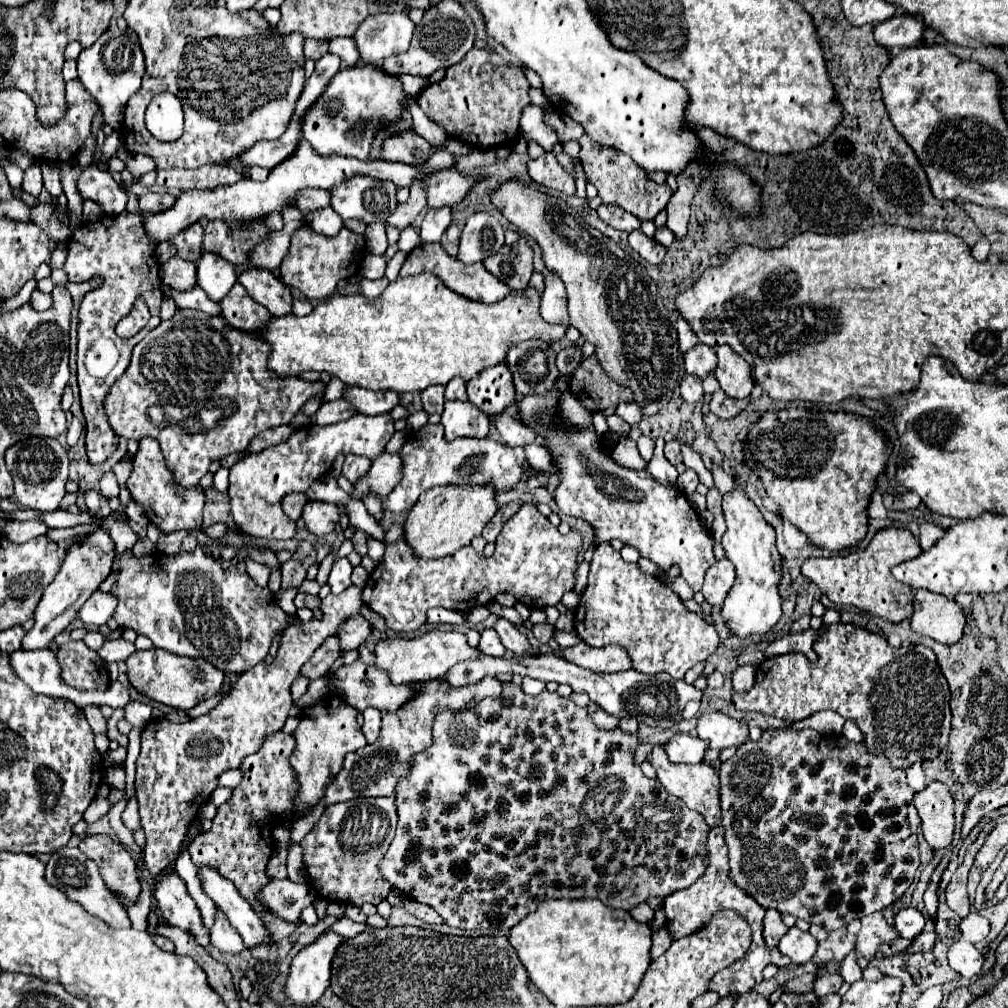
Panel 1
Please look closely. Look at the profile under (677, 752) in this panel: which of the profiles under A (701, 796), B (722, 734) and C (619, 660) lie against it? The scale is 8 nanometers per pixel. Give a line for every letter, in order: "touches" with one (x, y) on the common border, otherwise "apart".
A: touches (678, 763)
B: touches (703, 739)
C: apart

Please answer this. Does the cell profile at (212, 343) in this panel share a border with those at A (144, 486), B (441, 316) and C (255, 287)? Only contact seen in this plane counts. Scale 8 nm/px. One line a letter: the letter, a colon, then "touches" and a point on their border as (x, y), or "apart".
A: touches (166, 462)
B: touches (268, 356)
C: apart

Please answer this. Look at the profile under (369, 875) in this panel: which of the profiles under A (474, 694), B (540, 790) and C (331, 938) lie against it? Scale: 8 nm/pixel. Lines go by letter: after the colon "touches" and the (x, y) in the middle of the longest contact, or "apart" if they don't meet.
A: touches (360, 797)
B: touches (389, 845)
C: apart

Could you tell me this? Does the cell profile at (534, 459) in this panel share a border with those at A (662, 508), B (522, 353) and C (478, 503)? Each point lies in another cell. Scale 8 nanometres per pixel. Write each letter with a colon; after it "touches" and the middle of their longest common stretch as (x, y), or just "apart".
A: touches (548, 451)
B: apart
C: apart

